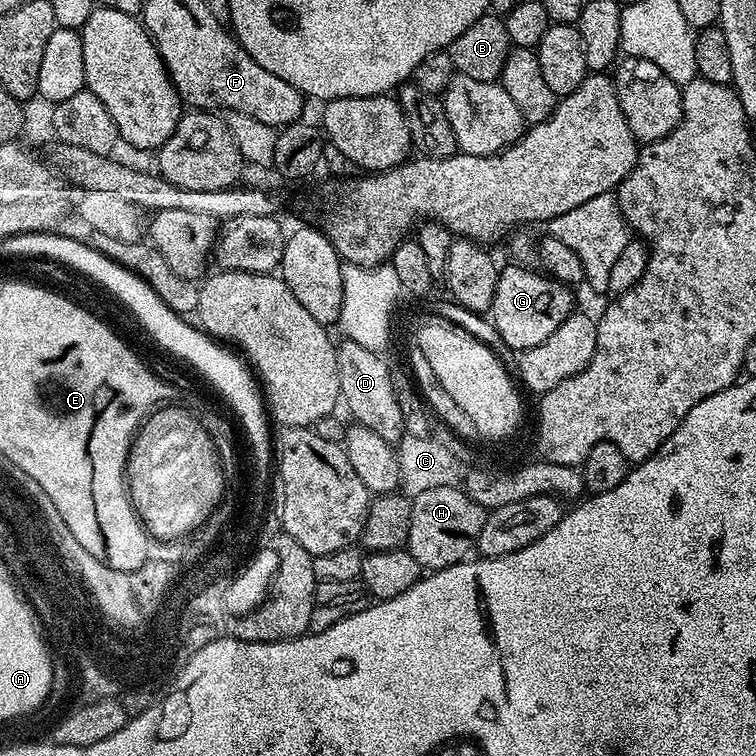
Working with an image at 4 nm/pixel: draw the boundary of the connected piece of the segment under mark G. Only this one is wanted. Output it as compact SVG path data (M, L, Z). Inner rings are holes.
M528 266L516 267L520 268L499 269L490 319L498 334L502 334L502 342L506 342L506 346L513 353L519 354L530 350L530 346L538 346L541 342L546 342L546 338L550 338L550 334L554 334L554 330L558 330L562 322L566 322L566 318L574 311L574 304L572 304L573 289L569 285L562 284L547 274L541 274L539 271L531 272L530 269L524 268Z

